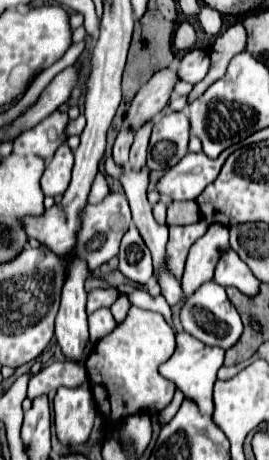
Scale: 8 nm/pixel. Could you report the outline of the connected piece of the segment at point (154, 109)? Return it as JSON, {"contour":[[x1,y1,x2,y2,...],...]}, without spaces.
{"contour":[[163,68,157,74,153,74,153,78,137,92,135,100,131,102,125,124,137,130,143,122,155,118,169,104,171,92,177,82,179,82,179,76,175,68]]}

